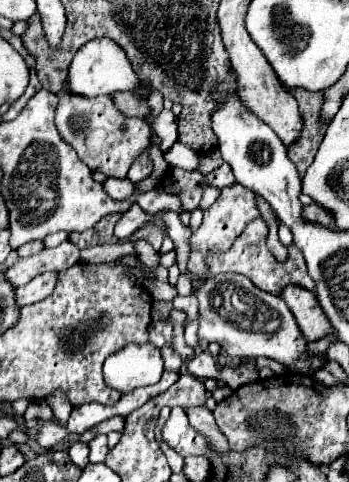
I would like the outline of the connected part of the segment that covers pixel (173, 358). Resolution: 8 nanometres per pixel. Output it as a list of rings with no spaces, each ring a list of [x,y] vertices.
[[[164,345],[160,351],[162,351],[162,359],[164,359],[164,369],[178,373],[178,371],[182,369],[182,359],[180,359],[180,355],[178,355],[170,345]]]

